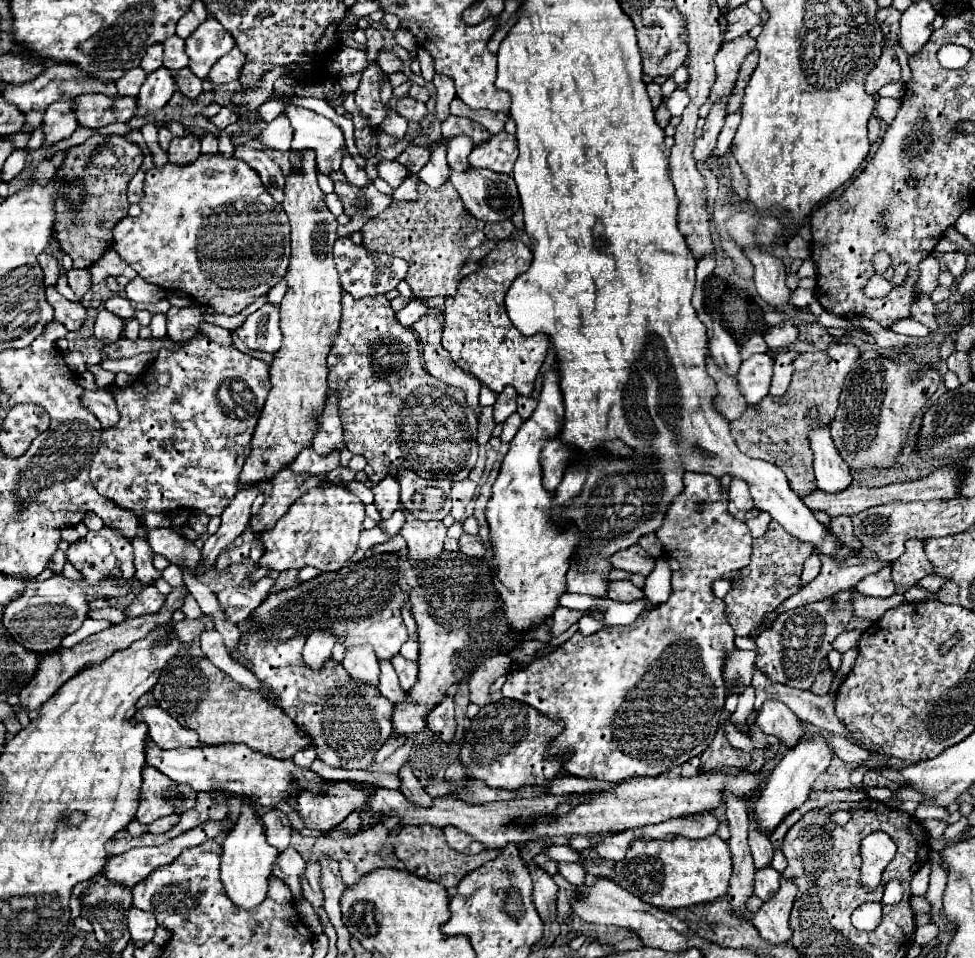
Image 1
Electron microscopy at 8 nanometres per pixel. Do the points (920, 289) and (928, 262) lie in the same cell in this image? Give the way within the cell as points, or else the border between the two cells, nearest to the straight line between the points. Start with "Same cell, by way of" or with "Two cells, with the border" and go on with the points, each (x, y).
Same cell, by way of (927, 276)

